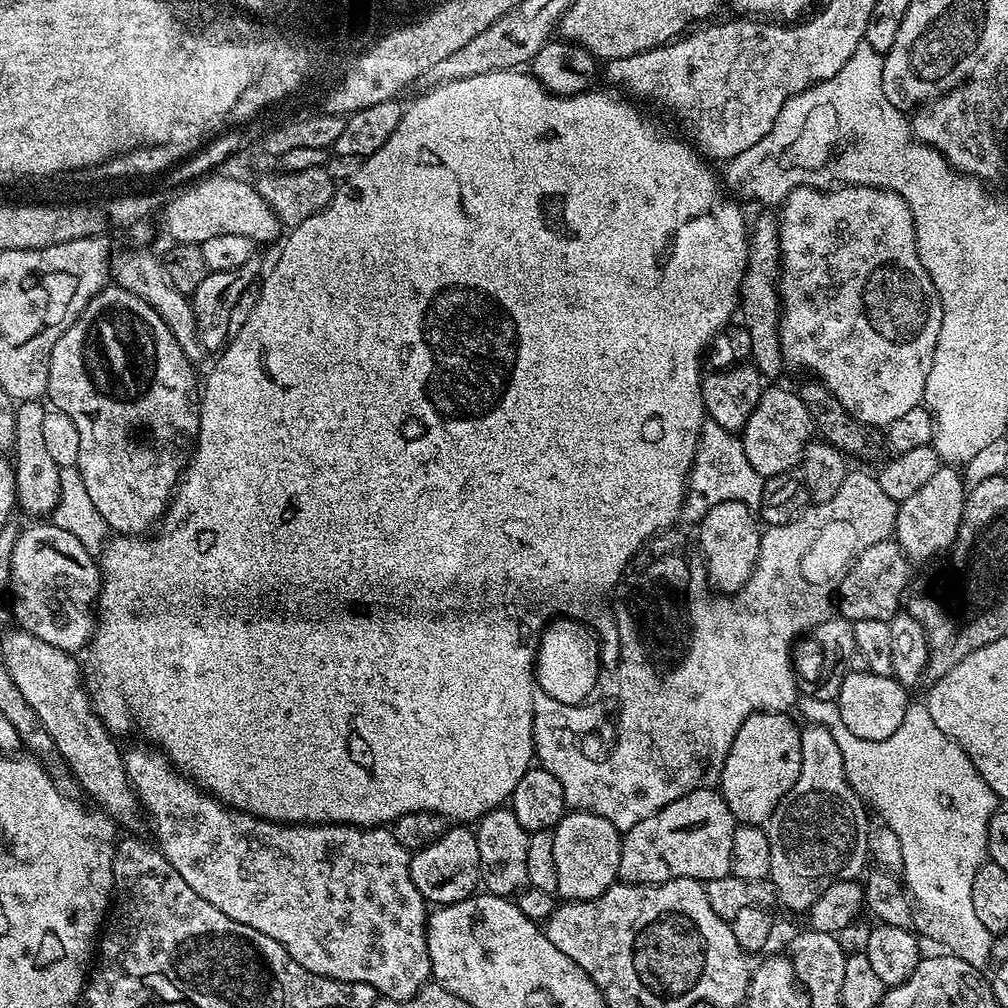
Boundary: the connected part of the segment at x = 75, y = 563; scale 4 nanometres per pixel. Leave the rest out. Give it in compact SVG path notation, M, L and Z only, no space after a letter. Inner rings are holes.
M32 522L29 528L21 527L16 534L14 542L14 550L10 554L10 564L8 566L8 584L12 588L12 612L16 615L16 620L21 629L30 634L34 634L34 638L42 638L42 642L50 642L50 646L58 646L63 652L69 654L79 653L79 648L89 643L92 633L96 631L96 622L98 619L98 597L100 595L100 586L102 577L100 575L100 565L94 559L93 553L86 550L86 546L82 546L82 542L78 542L78 538L74 538L74 534L70 534L70 530L62 530L62 526L51 522Z

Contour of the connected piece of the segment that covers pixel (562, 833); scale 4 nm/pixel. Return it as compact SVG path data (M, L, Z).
M568 810L565 811L564 817L556 824L556 827L551 829L551 833L554 838L554 862L558 869L558 886L555 895L561 901L593 900L617 883L622 858L621 829L615 828L610 822L606 822L606 818L598 814Z

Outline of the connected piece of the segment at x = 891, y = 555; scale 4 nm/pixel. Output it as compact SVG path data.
M889 538L882 542L874 542L874 546L866 546L866 550L862 550L862 554L858 554L858 558L852 560L852 565L840 579L839 615L853 622L866 618L891 621L892 617L901 611L910 588L908 567L910 561L895 539Z

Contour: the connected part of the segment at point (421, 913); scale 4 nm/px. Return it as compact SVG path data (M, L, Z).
M143 746L144 748L132 748L123 753L124 769L128 772L128 778L132 781L133 789L138 797L139 803L148 811L148 816L152 819L152 828L156 831L155 843L158 845L161 853L170 862L170 866L174 866L174 870L178 870L178 874L182 874L182 882L186 882L186 886L190 886L190 890L194 890L194 894L198 894L202 898L206 898L206 902L210 902L210 906L214 906L218 910L222 910L222 914L226 914L226 918L234 918L234 922L242 922L242 926L254 926L254 930L262 930L262 934L266 934L266 938L274 938L274 942L278 942L290 954L290 958L294 958L294 962L298 962L298 966L302 966L306 970L310 970L314 974L322 974L326 978L334 978L335 980L345 980L346 982L366 982L370 986L374 986L374 990L381 997L390 1000L409 1000L411 996L416 996L425 984L429 983L432 976L432 963L428 957L428 918L430 915L429 905L426 903L424 895L416 889L414 882L410 878L410 862L412 857L409 849L403 848L394 838L394 834L384 826L353 826L350 824L298 824L289 826L286 824L278 824L274 820L261 820L258 816L252 816L249 812L240 812L236 808L229 808L228 805L220 803L215 796L199 788L196 781L188 779L183 772L176 771L172 763L169 762L167 756L163 752L152 746Z

